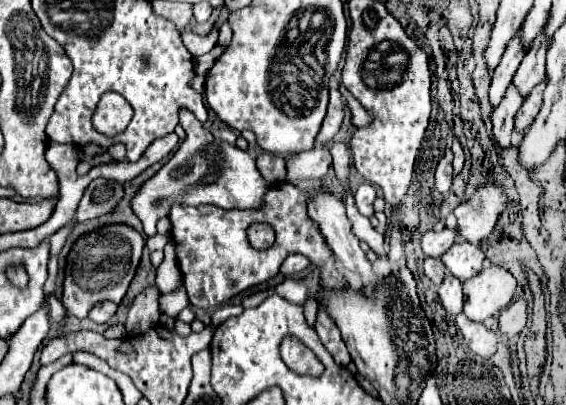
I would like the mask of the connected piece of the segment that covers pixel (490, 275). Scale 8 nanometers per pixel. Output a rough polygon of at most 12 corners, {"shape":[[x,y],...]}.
{"shape":[[489,266],[463,282],[463,314],[473,322],[501,312],[517,280]]}

